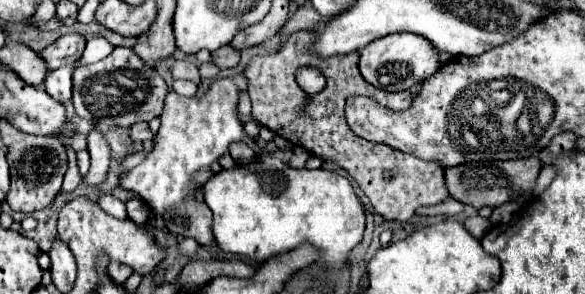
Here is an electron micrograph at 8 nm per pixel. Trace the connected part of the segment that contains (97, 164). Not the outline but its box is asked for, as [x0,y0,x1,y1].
[83,130,109,186]

